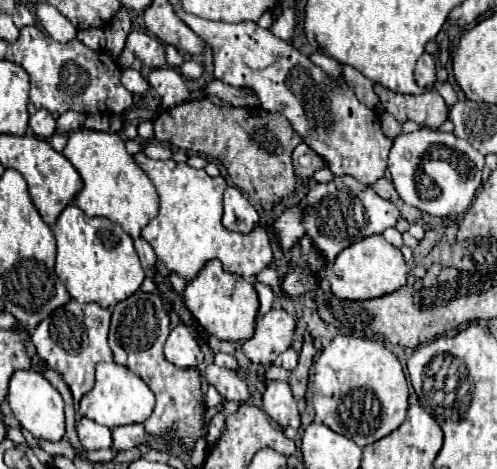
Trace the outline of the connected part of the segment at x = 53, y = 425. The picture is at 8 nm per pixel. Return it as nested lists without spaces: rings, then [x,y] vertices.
[[[35,369],[15,371],[11,375],[11,381],[9,381],[7,401],[11,405],[15,419],[21,423],[21,427],[31,431],[37,439],[59,441],[65,435],[65,413],[63,413],[65,403],[63,403],[63,397],[39,371],[35,371]]]

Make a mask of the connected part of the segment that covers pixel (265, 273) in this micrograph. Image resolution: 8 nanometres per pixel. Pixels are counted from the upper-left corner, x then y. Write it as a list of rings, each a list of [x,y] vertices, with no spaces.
[[[273,267],[263,269],[255,279],[257,279],[259,283],[263,283],[263,285],[269,285],[271,289],[273,289],[273,287],[279,287],[279,277],[277,277],[277,271],[275,271]]]

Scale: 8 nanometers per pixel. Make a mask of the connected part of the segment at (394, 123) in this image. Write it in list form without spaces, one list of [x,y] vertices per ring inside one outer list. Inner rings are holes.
[[[383,113],[381,115],[381,127],[383,127],[383,133],[389,139],[395,139],[395,135],[401,133],[401,123],[393,115],[389,115],[389,113]]]

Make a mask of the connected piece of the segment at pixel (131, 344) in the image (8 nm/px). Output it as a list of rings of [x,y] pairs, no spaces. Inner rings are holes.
[[[137,291],[125,301],[117,303],[111,317],[109,345],[113,349],[115,363],[121,363],[135,371],[155,393],[157,405],[153,415],[143,423],[145,431],[155,437],[175,435],[181,437],[185,447],[193,447],[199,435],[207,433],[207,423],[203,421],[203,405],[201,405],[201,383],[199,371],[195,367],[179,369],[171,365],[163,355],[165,339],[171,331],[169,313],[163,307],[163,301],[157,293]]]

